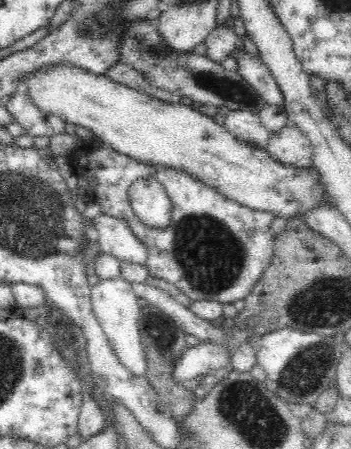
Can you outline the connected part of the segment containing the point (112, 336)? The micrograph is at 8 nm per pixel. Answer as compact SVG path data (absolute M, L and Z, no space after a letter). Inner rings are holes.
M98 279L92 286L92 307L96 319L120 362L136 376L147 376L146 349L142 345L139 328L138 296L125 279Z

